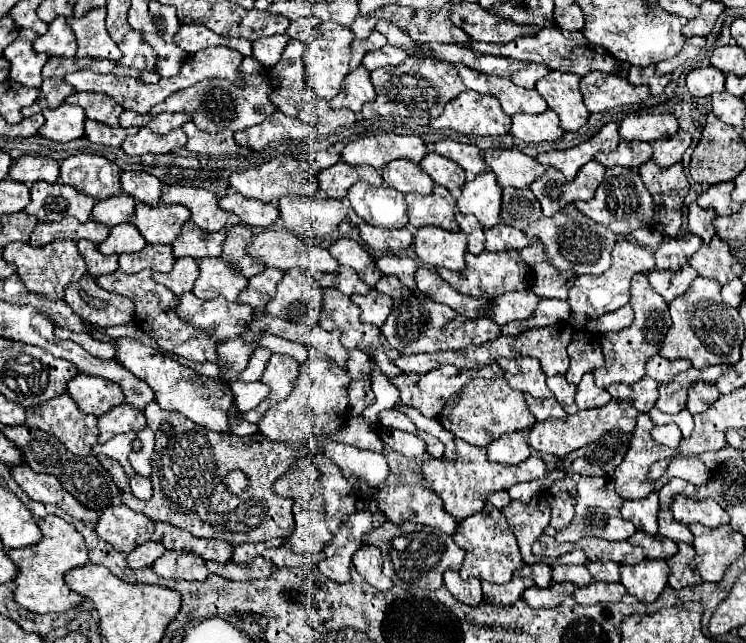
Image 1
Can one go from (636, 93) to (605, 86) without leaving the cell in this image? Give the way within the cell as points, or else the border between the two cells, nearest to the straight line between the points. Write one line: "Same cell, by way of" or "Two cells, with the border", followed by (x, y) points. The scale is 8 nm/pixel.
Same cell, by way of (620, 87)

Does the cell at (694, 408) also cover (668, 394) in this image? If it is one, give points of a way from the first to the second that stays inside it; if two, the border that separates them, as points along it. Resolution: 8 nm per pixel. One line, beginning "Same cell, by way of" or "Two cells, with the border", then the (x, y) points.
Two cells, with the border (686, 408), (688, 390), (689, 387), (693, 385), (693, 383), (696, 383), (697, 381), (706, 381), (707, 383), (715, 384)

